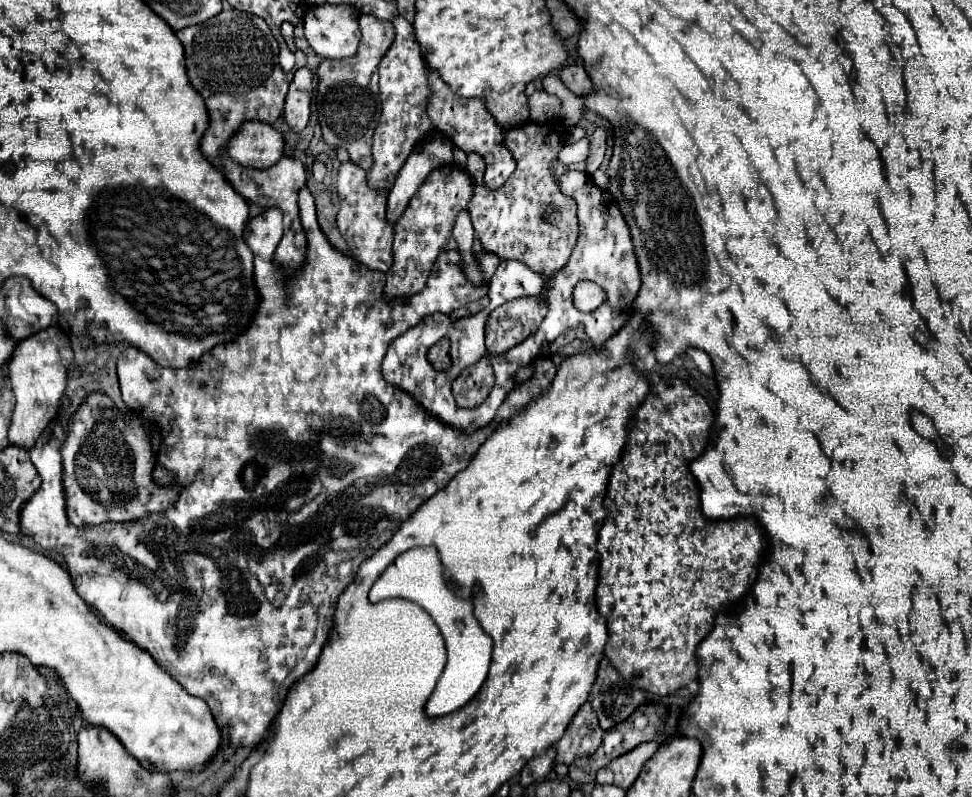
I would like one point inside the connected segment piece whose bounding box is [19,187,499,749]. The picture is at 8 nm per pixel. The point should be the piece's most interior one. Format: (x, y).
(211, 587)

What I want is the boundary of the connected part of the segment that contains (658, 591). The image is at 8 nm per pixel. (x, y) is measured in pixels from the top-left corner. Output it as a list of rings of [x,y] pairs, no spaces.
[[[671,377],[671,379],[661,379],[659,383],[653,383],[643,405],[639,405],[639,409],[633,415],[631,427],[629,427],[629,437],[627,443],[623,447],[623,455],[619,459],[619,463],[615,467],[611,467],[611,479],[607,485],[607,495],[603,499],[603,505],[607,509],[607,519],[603,521],[603,529],[599,531],[599,539],[597,539],[597,551],[599,551],[599,583],[595,589],[595,601],[597,601],[597,609],[607,617],[607,625],[609,625],[609,641],[605,645],[605,657],[611,661],[611,665],[623,675],[623,679],[635,683],[635,687],[647,691],[647,693],[655,693],[655,695],[669,695],[673,691],[677,691],[679,687],[687,685],[689,681],[693,681],[697,677],[697,645],[707,637],[707,633],[713,629],[713,621],[717,617],[719,611],[727,611],[731,607],[731,603],[743,599],[745,591],[753,585],[755,577],[757,577],[757,567],[763,561],[763,553],[765,553],[765,535],[761,531],[761,527],[757,525],[755,519],[733,519],[733,521],[723,521],[723,537],[709,537],[715,529],[713,521],[707,521],[701,513],[699,507],[699,491],[697,491],[697,483],[695,477],[689,471],[689,463],[693,459],[697,459],[709,441],[709,429],[713,425],[713,411],[707,405],[707,401],[695,393],[685,381]]]

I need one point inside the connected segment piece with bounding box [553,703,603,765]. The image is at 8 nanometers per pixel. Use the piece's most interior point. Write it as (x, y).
(583, 736)

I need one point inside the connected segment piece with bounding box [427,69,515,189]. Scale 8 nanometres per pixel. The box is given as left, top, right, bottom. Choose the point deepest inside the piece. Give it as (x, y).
(466, 122)

